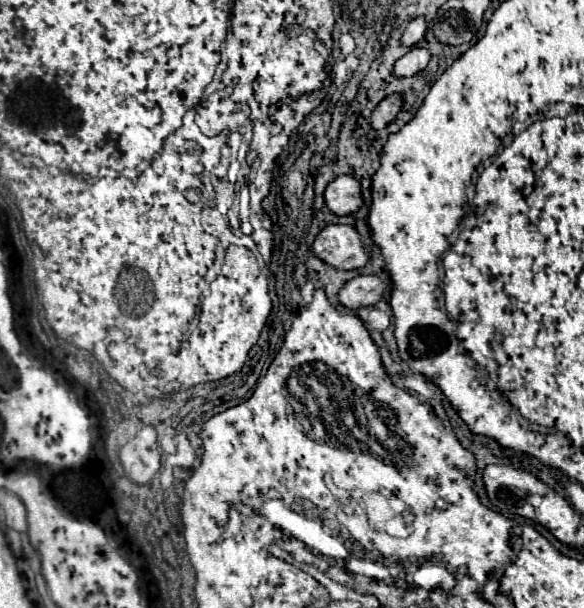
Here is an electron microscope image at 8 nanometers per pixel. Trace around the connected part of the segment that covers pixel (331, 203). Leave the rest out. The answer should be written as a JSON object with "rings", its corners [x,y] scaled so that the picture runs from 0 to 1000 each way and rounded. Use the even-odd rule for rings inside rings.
{"rings":[[[580,288],[557,311],[557,337],[574,354],[601,354],[622,337],[618,301],[604,288]]]}

